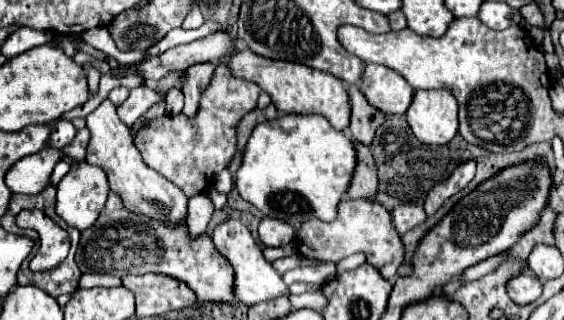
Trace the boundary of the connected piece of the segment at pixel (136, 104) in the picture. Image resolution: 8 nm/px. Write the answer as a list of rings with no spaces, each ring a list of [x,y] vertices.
[[[138,86],[138,88],[130,90],[128,100],[118,106],[118,118],[128,128],[132,128],[134,122],[144,112],[148,112],[154,104],[166,104],[166,96],[168,96],[168,92],[158,92],[156,88],[150,88],[150,86]]]

